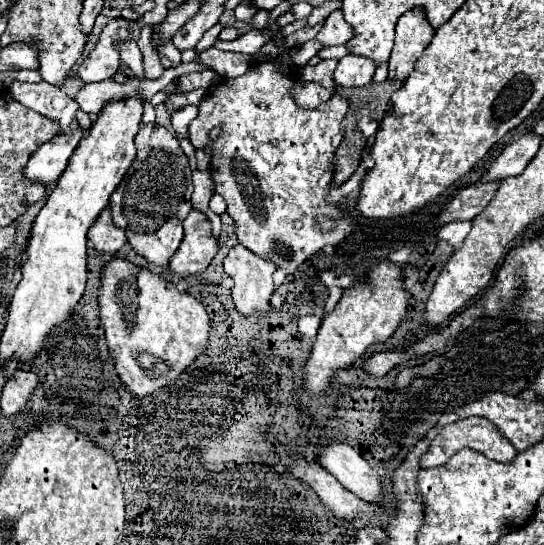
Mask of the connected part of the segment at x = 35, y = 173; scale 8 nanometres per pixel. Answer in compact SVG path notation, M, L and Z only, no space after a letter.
M74 129L70 133L60 133L52 137L32 155L32 159L24 167L24 175L40 183L58 181L64 169L68 167L68 159L72 151L78 147L82 137L84 137L82 129Z

